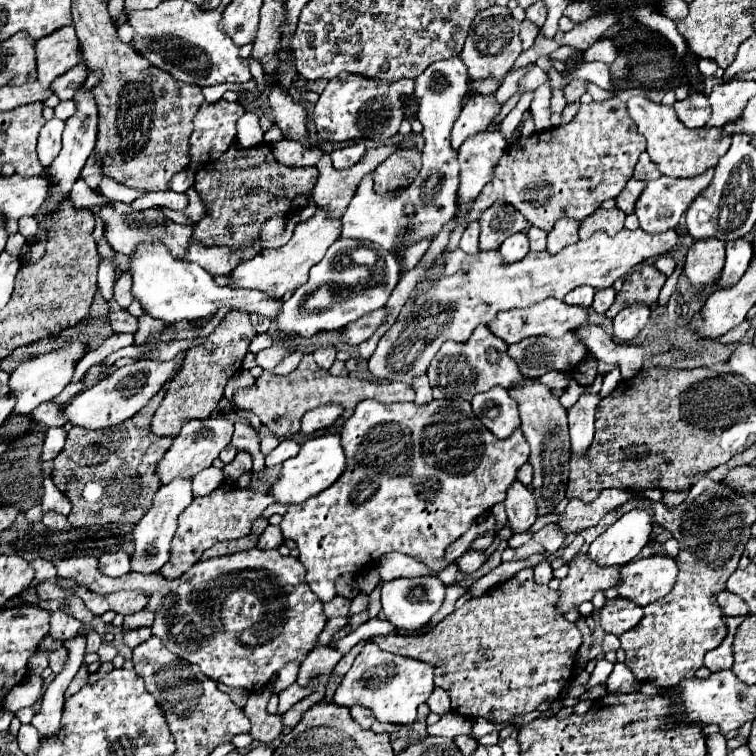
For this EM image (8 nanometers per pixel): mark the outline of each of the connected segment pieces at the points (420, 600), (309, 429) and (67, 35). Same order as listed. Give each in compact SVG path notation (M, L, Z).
M416 577L416 579L394 579L382 583L382 611L386 613L388 621L402 629L420 629L424 627L430 617L440 609L444 601L446 585L438 577Z
M320 405L312 411L308 411L302 419L302 433L306 435L312 435L320 429L326 429L330 427L340 415L344 413L344 407L342 405Z
M74 25L62 27L56 33L38 39L36 57L38 57L38 81L44 87L80 63L80 41L76 37Z

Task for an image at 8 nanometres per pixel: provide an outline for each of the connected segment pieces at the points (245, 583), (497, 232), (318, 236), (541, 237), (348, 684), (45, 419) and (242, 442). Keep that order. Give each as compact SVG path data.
M248 549L232 555L198 561L184 577L168 581L164 577L140 577L140 573L126 573L124 577L104 577L98 569L96 557L72 557L64 561L52 561L58 569L58 577L76 579L80 585L94 593L114 593L122 589L144 589L150 595L146 609L156 613L152 633L160 637L166 647L180 659L198 665L200 671L216 683L228 687L242 687L248 691L266 687L274 675L290 661L302 663L306 655L316 647L318 635L326 625L322 601L310 591L304 581L306 569L296 557L284 557L278 549Z
M496 203L482 213L480 227L480 249L490 251L498 249L506 237L522 231L526 227L526 219L522 213L512 209L512 205Z
M326 209L316 211L316 215L304 223L296 225L296 231L292 239L280 247L280 249L270 249L260 255L256 255L252 261L240 263L232 273L230 273L230 287L232 289L258 289L264 291L272 299L284 299L286 293L292 293L294 289L302 287L308 281L308 271L312 265L316 265L326 249L340 237L340 221L332 221L326 213Z
M532 227L528 231L528 239L530 239L530 249L532 251L544 251L546 249L546 231Z
M368 643L356 657L352 669L344 675L334 695L334 703L342 707L352 707L358 703L372 709L376 719L382 723L410 725L412 721L416 721L418 705L426 703L434 691L432 679L434 679L434 667L430 663L392 655L382 651L378 645Z
M48 401L48 403L40 405L38 409L34 409L32 417L34 417L34 421L44 423L48 427L52 427L52 425L66 425L64 405L58 405L58 403L52 403L52 401Z
M244 421L236 423L232 445L238 451L242 451L242 449L250 451L254 455L254 465L264 465L264 455L260 453L260 439L258 439L258 433L254 431L254 427L250 423L244 423Z

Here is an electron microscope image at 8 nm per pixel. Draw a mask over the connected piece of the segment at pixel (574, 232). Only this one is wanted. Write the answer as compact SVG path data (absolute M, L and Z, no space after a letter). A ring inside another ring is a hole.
M560 219L556 221L554 229L548 233L548 253L558 253L562 251L566 245L572 245L578 241L578 227L580 227L580 221L576 219Z

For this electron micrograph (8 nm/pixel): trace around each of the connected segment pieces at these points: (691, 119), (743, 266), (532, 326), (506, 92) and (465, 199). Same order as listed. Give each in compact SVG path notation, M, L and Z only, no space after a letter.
M692 93L688 99L684 101L676 101L674 109L678 113L678 119L688 127L688 129L700 129L706 127L708 119L710 119L710 103L708 97L702 93Z
M736 239L726 243L726 265L722 271L722 279L714 285L714 289L726 289L736 285L736 281L740 281L740 277L748 269L752 257L754 249L748 239Z
M544 299L528 309L512 309L512 311L504 311L496 317L494 323L490 323L490 331L504 339L508 345L522 341L524 337L538 337L538 335L546 335L546 337L562 337L566 331L572 331L574 325L582 325L588 319L588 309L578 309L578 305L570 307L564 301L558 299Z
M524 67L524 69L520 69L520 71L514 71L514 73L508 73L506 75L506 79L504 79L504 83L500 85L500 89L496 91L496 101L500 101L500 105L504 105L516 91L518 91L518 79L526 73L526 69L530 69L530 67Z
M482 131L476 137L470 137L468 141L464 141L464 145L460 147L460 151L458 151L458 161L460 161L460 189L458 189L458 213L456 213L456 219L460 221L460 229L456 229L456 233L452 233L450 243L448 243L448 249L456 249L458 247L458 241L460 241L462 231L464 231L464 213L470 207L470 203L478 197L480 189L488 183L488 177L492 177L492 169L496 167L496 161L504 155L504 149L506 147L508 147L508 143L504 141L504 137L502 137L500 131L492 131L492 133Z

